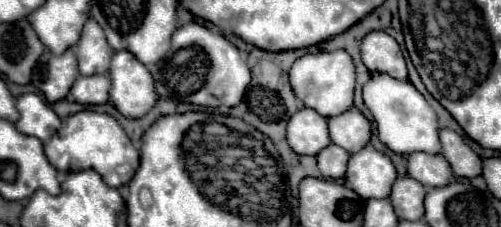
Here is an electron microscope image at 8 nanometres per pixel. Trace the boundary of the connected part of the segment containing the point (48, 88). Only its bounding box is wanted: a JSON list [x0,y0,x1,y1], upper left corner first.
[31,50,77,102]

